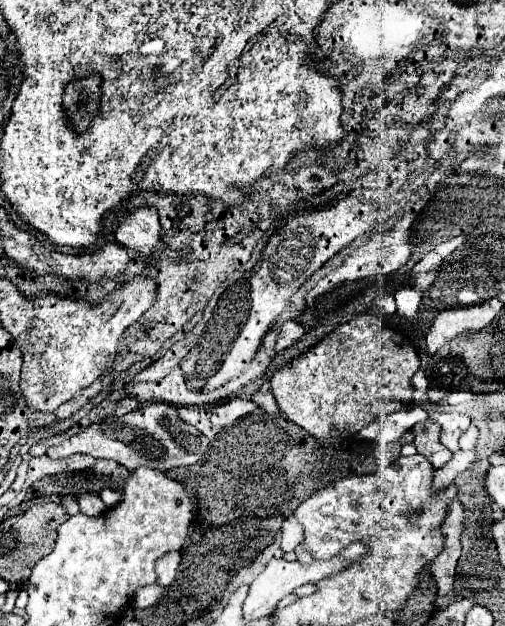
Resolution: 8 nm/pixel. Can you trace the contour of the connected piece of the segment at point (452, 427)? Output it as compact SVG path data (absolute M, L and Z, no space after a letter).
M428 409L428 413L430 413L430 417L432 417L434 421L438 421L438 423L442 425L442 435L440 435L442 443L444 443L452 453L456 453L456 451L460 449L460 447L458 447L458 439L460 439L460 435L466 431L466 427L470 425L468 415L460 415L460 413L456 413L456 415L444 415L444 413L432 413L430 409Z

